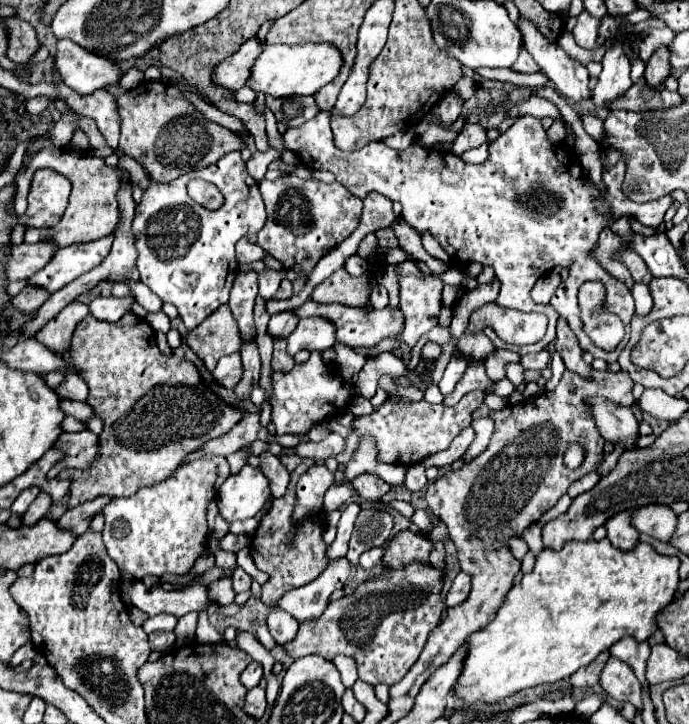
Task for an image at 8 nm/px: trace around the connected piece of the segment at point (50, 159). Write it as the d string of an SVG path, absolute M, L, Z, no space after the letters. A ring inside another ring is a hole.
M47 147L31 159L27 169L19 169L19 173L15 177L15 185L17 185L15 209L27 205L29 179L33 179L35 171L43 169L43 167L65 175L73 185L65 215L55 227L49 229L47 237L51 237L59 247L67 247L67 245L73 245L73 243L95 241L95 239L101 239L103 235L109 235L111 231L115 231L115 227L121 219L121 209L117 207L117 191L131 183L129 171L125 171L121 167L109 167L103 157L97 157L91 151L73 151L73 149Z

